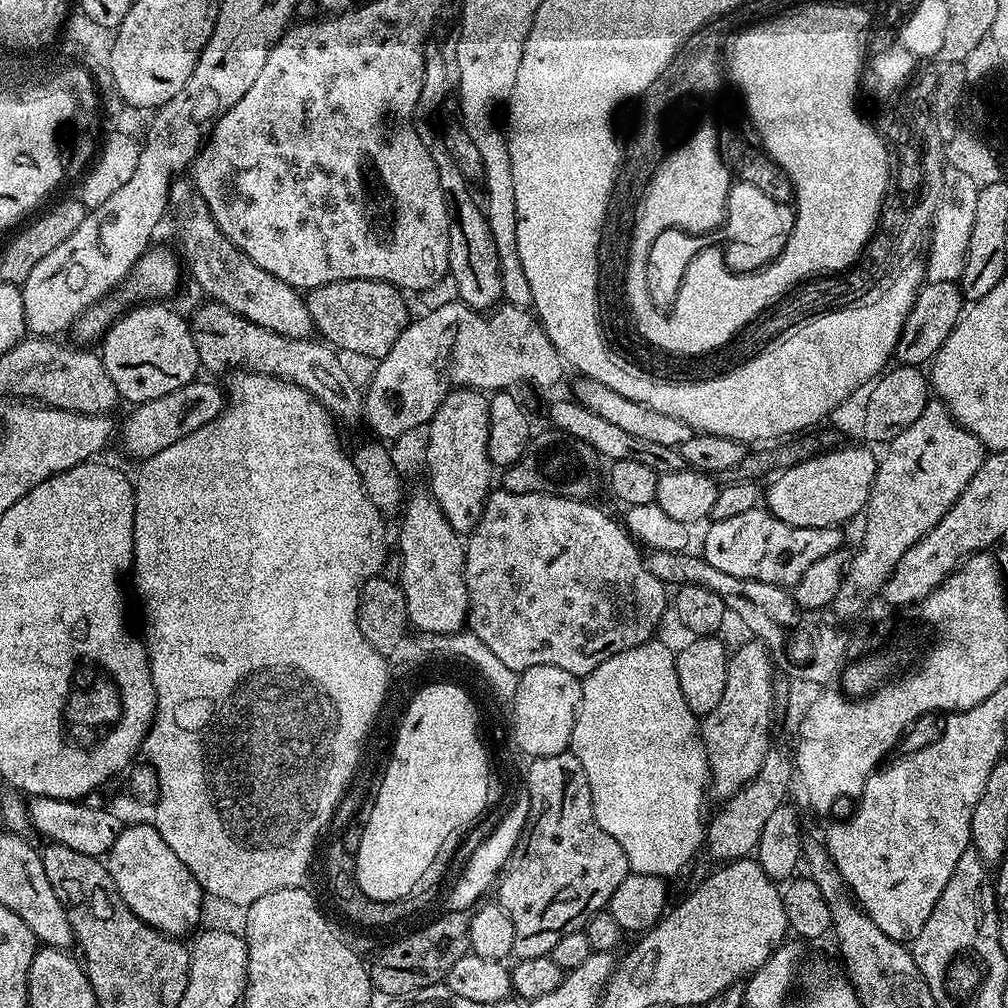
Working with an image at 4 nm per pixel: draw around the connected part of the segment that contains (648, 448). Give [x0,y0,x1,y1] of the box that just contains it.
[548,398,686,474]

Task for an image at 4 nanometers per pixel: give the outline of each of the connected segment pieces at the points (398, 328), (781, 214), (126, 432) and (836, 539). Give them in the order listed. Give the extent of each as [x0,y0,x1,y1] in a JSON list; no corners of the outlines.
[[306,280,410,362],[720,180,796,272],[118,378,226,462],[702,506,844,588]]

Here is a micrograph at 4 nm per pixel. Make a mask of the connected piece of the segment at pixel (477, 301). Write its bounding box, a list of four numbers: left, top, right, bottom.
[414,62,503,311]

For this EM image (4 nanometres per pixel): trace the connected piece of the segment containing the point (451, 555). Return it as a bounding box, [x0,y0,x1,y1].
[400,491,468,635]

